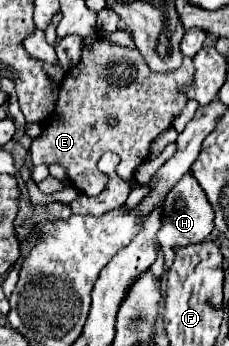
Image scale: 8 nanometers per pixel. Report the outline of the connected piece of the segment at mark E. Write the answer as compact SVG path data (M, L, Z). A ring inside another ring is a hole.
M116 30L108 36L98 34L92 44L82 44L80 62L66 72L54 112L42 122L42 134L32 140L32 164L60 164L80 192L96 196L108 182L108 176L96 164L104 152L116 152L120 156L120 178L134 180L136 168L148 158L150 142L170 128L172 120L184 108L186 96L182 96L182 88L190 80L194 80L192 58L184 57L178 72L150 72L134 48L128 30ZM100 56L106 60L122 60L122 64L100 66Z

